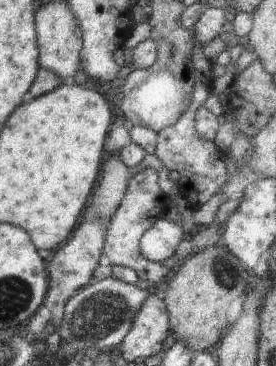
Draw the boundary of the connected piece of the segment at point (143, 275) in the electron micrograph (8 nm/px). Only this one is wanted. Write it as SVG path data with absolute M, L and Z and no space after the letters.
M137 169L127 182L126 192L114 211L111 219L105 226L105 243L102 249L104 256L108 256L111 265L126 266L132 268L140 280L150 282L154 287L167 278L169 271L162 263L149 261L140 252L140 239L159 218L166 218L171 206L172 198L164 194L158 185L158 173L151 169Z

